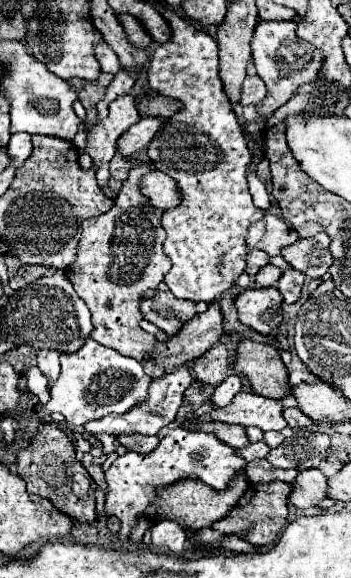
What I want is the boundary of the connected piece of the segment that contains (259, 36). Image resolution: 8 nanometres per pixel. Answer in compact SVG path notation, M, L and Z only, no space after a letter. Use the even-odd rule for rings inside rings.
M259 21L255 27L255 37L251 41L251 53L253 53L253 61L257 67L257 75L263 77L263 81L267 85L267 97L265 97L265 101L261 101L257 105L263 119L245 125L245 131L249 137L249 147L253 147L255 139L259 137L259 131L263 131L265 119L277 107L281 107L297 91L299 85L315 81L317 73L321 69L321 53L317 53L317 49L313 49L311 45L299 41L295 31L297 31L295 21Z

